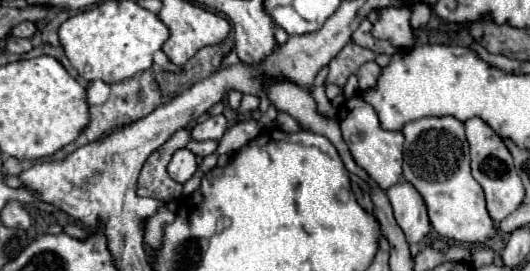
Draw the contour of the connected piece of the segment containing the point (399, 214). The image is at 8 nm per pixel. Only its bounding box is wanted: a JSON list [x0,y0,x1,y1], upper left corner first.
[386,183,430,243]

